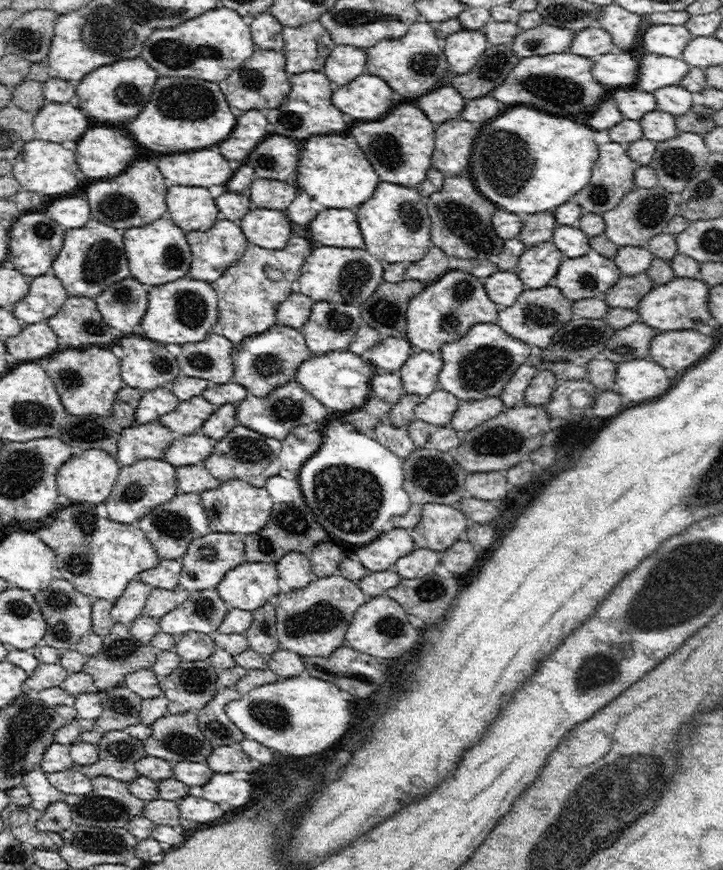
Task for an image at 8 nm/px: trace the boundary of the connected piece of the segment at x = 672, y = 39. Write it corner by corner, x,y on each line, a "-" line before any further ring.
651,24
644,33
644,54
656,53
679,58
693,38
685,24

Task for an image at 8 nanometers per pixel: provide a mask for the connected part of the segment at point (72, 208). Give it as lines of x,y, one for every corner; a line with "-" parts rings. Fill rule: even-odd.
76,196
56,197
47,210
47,213
65,231
71,228
82,228
91,215
89,202

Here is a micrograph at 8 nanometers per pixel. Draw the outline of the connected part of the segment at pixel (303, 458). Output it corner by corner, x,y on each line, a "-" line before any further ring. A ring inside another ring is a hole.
321,424
296,426
281,441
279,460
283,472
300,472
302,466
316,454
322,444
-
288,468
288,470
286,470

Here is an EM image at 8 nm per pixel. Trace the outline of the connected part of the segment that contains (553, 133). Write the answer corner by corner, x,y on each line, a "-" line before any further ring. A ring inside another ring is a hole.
520,106
513,107
478,131
469,168
479,192
495,202
498,209
503,208
524,220
534,213
554,213
558,206
568,202
568,198
589,183
591,168
598,157
592,127
-
516,152
520,170
532,172
532,180
518,180
518,188
510,188
510,182
516,178

